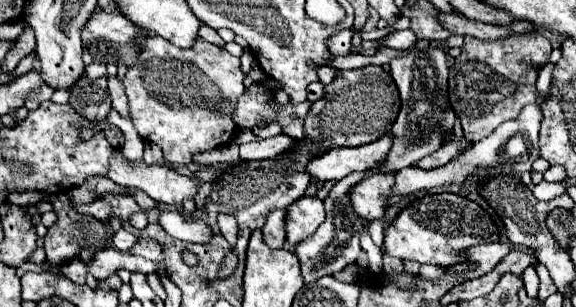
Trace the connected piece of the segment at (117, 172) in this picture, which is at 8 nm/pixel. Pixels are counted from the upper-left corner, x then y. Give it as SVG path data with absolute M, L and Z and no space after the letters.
M115 152L111 156L111 170L109 170L109 178L115 180L121 186L129 186L129 188L141 188L143 192L147 192L153 200L161 202L161 204L169 204L169 206L181 206L185 198L195 198L195 194L199 192L199 188L205 182L213 182L217 180L217 176L221 176L221 172L225 172L223 168L205 168L205 170L197 170L193 176L181 176L175 170L171 170L169 166L149 166L145 162L127 162L123 158L121 152Z

